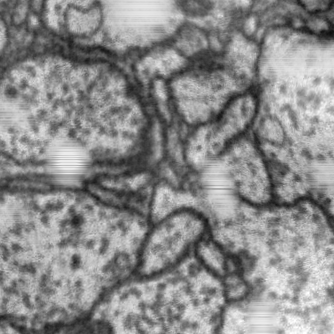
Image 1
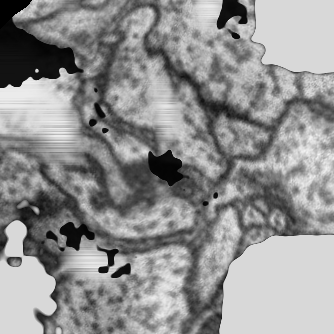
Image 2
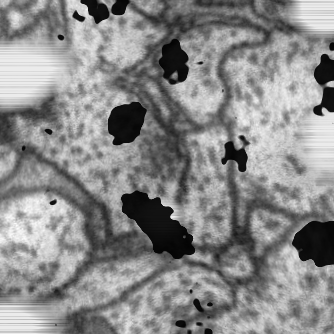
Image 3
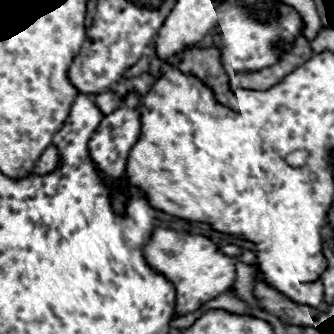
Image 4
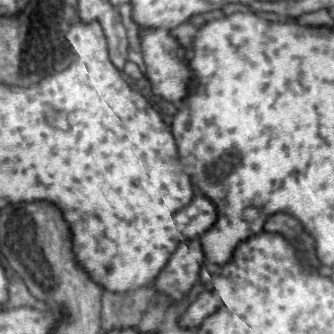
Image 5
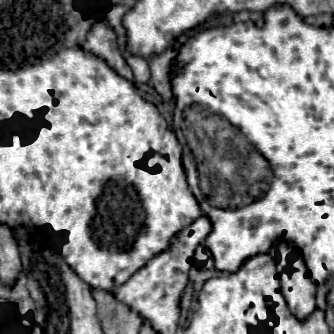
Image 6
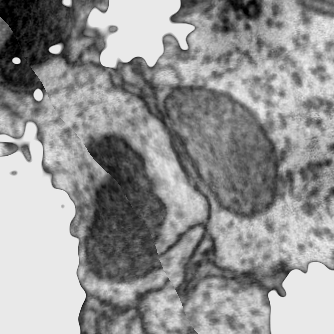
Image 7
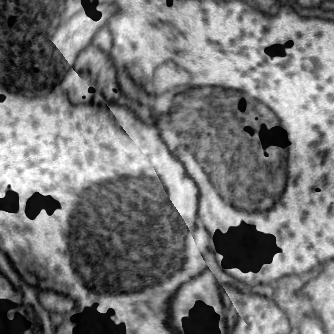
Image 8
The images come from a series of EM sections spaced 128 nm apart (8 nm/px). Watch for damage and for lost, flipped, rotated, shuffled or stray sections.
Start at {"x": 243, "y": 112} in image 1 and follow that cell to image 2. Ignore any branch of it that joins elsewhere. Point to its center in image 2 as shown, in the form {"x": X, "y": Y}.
{"x": 187, "y": 141}

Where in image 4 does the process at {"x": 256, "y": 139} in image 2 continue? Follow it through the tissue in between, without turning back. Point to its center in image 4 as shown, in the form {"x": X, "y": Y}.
{"x": 47, "y": 162}

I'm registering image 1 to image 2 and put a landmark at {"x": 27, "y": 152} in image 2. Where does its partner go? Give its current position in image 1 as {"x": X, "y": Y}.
{"x": 70, "y": 66}

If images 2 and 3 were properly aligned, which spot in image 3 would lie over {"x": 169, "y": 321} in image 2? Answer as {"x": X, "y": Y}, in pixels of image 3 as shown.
{"x": 63, "y": 290}

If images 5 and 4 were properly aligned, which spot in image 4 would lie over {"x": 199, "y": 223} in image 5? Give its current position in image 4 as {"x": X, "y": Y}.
{"x": 111, "y": 132}

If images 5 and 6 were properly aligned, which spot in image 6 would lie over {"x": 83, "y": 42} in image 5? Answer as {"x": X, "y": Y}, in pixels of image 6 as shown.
{"x": 86, "y": 43}

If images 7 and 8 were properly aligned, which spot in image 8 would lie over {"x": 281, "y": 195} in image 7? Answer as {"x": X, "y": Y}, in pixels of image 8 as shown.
{"x": 284, "y": 185}

